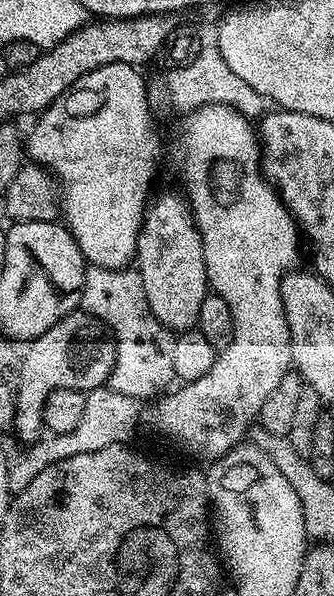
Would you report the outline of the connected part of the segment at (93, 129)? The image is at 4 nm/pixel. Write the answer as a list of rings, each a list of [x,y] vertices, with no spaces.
[[[115,60],[111,64],[107,64],[101,68],[95,68],[91,72],[87,72],[83,77],[64,90],[54,102],[45,107],[36,115],[37,123],[33,126],[29,138],[27,134],[27,154],[34,158],[46,171],[51,166],[57,166],[57,170],[61,170],[61,174],[65,174],[65,182],[69,182],[69,202],[93,202],[94,206],[65,206],[65,210],[69,210],[69,223],[64,227],[69,231],[69,235],[77,242],[81,255],[85,257],[86,263],[94,266],[102,266],[107,270],[119,270],[128,267],[134,261],[137,252],[137,236],[141,233],[143,220],[139,216],[141,210],[141,202],[133,194],[133,186],[137,186],[137,178],[125,178],[125,162],[133,162],[133,154],[125,154],[125,114],[145,114],[146,110],[151,108],[151,101],[145,95],[145,82],[141,79],[142,71],[138,67]]]

